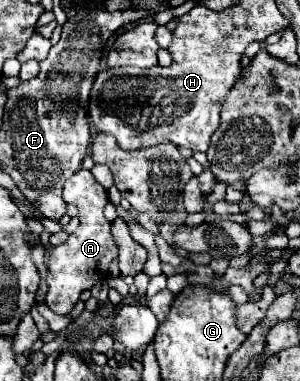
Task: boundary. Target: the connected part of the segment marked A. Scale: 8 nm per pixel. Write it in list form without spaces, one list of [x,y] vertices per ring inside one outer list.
[[[80,170],[66,180],[62,200],[78,208],[80,226],[68,236],[64,244],[54,246],[46,260],[48,294],[44,302],[56,314],[68,314],[84,290],[92,290],[98,280],[104,280],[108,276],[108,266],[118,256],[118,246],[110,232],[110,222],[102,214],[104,206],[108,204],[108,194],[96,182],[90,170]]]

